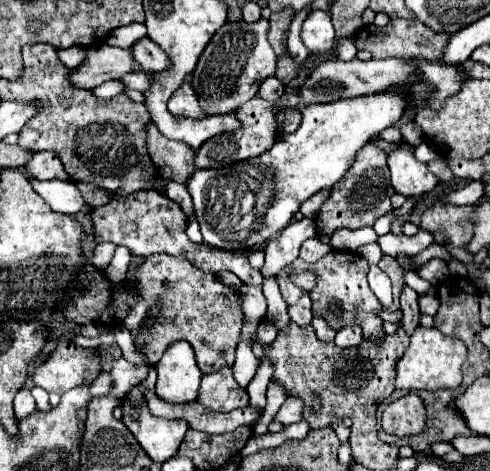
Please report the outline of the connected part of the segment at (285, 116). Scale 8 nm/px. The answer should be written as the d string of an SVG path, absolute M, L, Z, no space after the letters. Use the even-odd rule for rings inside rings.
M284 109L278 113L278 127L282 133L292 133L298 129L302 115L298 109Z

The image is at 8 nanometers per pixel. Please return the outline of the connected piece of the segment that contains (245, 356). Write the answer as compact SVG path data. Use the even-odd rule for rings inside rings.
M242 339L242 343L238 345L238 351L236 351L236 363L232 367L234 371L234 379L236 383L246 389L248 383L252 381L256 369L258 369L258 359L256 355L252 353L252 345L250 345L250 339Z

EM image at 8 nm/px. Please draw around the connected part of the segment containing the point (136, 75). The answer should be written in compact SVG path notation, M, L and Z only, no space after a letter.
M134 71L134 73L130 73L128 77L124 77L124 79L120 79L120 83L124 85L124 87L130 87L130 89L136 89L136 91L146 91L148 89L148 73L144 73L144 71Z

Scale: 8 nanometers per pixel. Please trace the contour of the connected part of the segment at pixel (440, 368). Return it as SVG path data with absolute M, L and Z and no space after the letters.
M416 327L396 371L396 389L456 389L462 383L460 367L466 355L466 345L460 339L442 335L434 327Z

